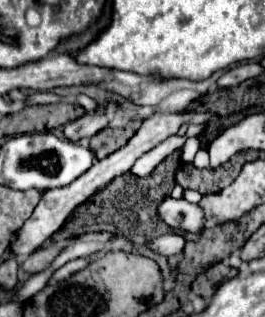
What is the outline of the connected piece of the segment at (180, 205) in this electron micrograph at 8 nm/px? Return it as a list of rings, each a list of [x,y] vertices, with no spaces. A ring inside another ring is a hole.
[[[165,197],[159,205],[159,217],[175,227],[175,229],[183,229],[183,231],[199,231],[203,229],[203,211],[193,205],[187,203],[183,199],[173,199],[173,197]]]

